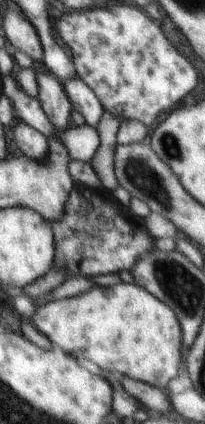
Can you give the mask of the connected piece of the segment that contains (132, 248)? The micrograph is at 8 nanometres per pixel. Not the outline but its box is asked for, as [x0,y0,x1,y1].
[51,182,154,280]

